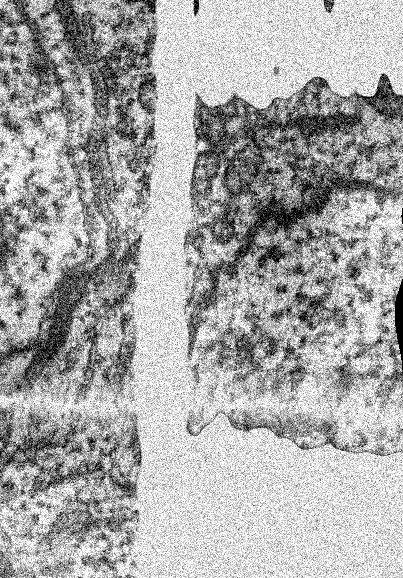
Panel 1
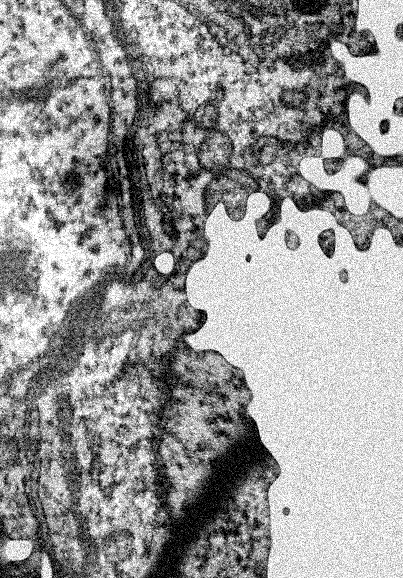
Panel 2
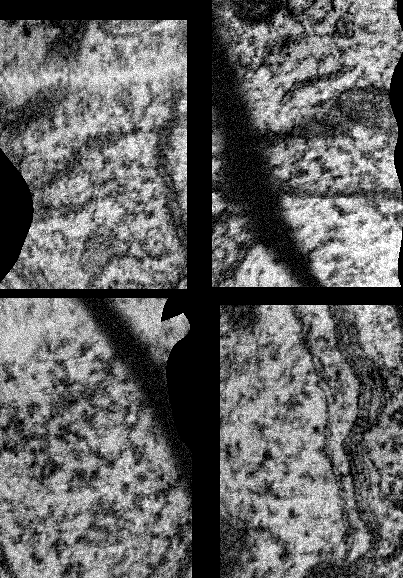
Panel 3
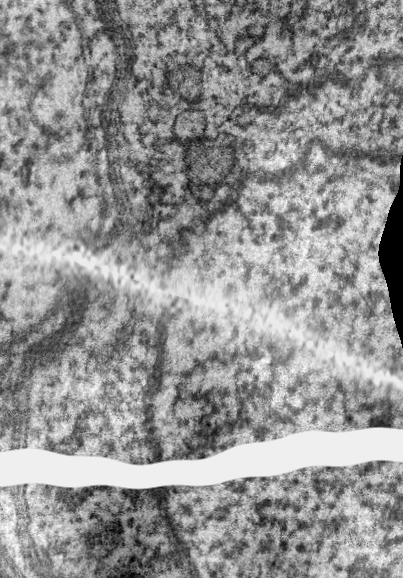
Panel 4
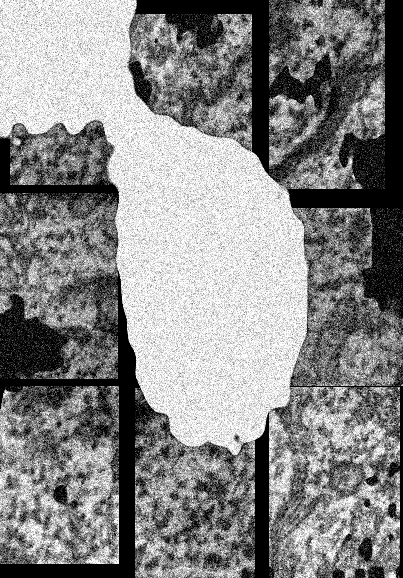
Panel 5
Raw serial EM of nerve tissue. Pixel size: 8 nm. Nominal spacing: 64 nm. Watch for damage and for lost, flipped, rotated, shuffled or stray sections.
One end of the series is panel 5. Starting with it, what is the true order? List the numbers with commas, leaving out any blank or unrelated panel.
5, 1, 3, 4, 2

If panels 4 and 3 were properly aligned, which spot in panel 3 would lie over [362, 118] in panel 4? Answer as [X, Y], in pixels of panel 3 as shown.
[349, 154]

